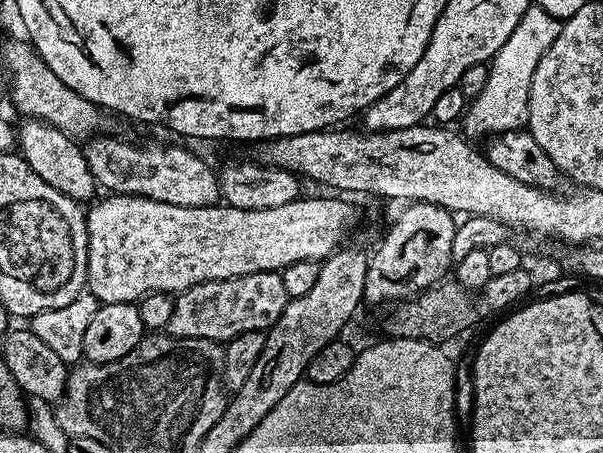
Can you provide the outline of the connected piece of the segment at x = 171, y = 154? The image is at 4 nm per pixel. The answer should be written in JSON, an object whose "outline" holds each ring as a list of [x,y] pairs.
{"outline":[[[90,140],[85,143],[84,153],[86,156],[86,163],[88,168],[92,172],[95,183],[99,187],[102,186],[103,191],[110,194],[132,194],[136,198],[147,198],[148,200],[156,200],[157,202],[163,202],[164,204],[180,204],[180,208],[200,208],[201,206],[212,206],[219,201],[220,191],[218,189],[218,174],[216,170],[213,170],[204,159],[198,154],[193,154],[190,150],[185,150],[182,146],[150,146],[147,150],[141,150],[138,146],[129,146],[126,142],[94,142],[98,140]]]}

